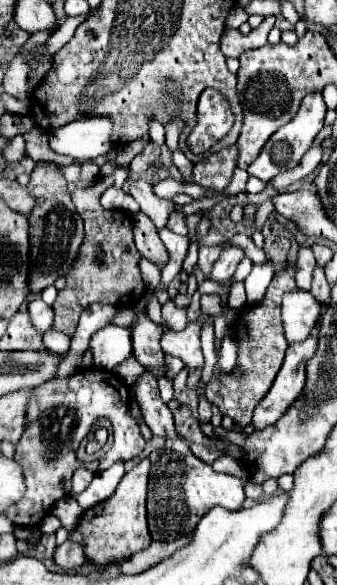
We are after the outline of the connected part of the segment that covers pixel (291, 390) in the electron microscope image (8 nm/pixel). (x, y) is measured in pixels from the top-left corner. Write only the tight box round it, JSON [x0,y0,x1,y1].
[251,324,319,430]

